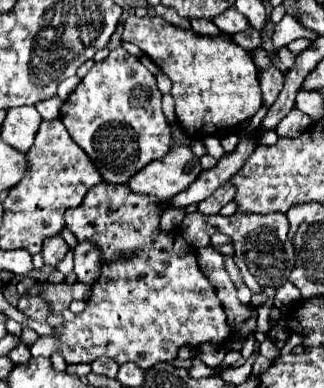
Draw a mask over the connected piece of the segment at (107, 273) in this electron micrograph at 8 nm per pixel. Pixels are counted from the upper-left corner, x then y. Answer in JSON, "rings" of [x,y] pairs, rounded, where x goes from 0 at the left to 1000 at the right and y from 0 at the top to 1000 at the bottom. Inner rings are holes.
{"rings":[[[330,472],[293,477],[238,539],[213,539],[201,549],[207,590],[219,590],[244,621],[293,621],[318,647],[324,678],[312,693],[312,714],[281,740],[281,765],[262,802],[244,807],[225,827],[194,832],[194,843],[170,848],[182,869],[120,869],[108,889],[96,889],[102,920],[151,920],[164,905],[188,905],[207,936],[287,936],[299,920],[324,915],[367,941],[404,930],[454,956],[478,936],[534,930],[552,899],[571,889],[620,894],[627,884],[688,889],[713,879],[719,848],[701,832],[701,812],[664,755],[664,740],[608,683],[596,637],[577,631],[552,595],[491,595],[491,564],[497,539],[478,513],[410,497],[392,477]],[[367,652],[417,657],[398,668],[373,668]]]}

